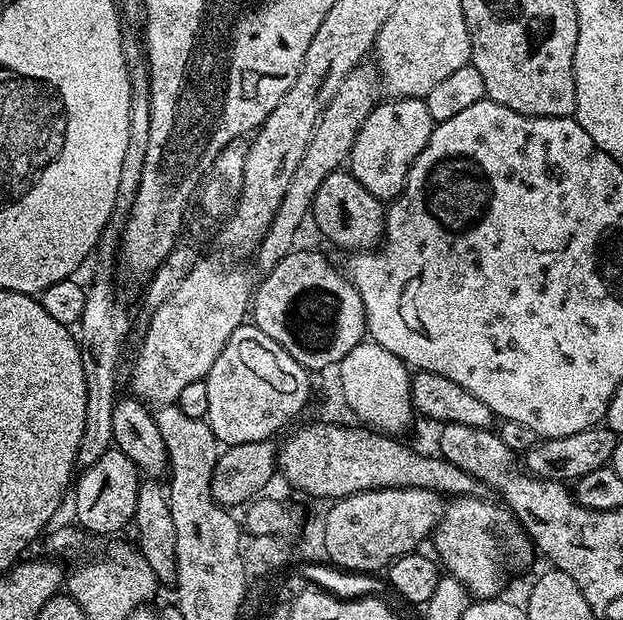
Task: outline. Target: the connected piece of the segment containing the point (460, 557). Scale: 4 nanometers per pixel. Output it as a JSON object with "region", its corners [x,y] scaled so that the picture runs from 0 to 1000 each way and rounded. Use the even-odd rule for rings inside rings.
{"region":[[[732,800],[716,808],[711,834],[698,847],[695,873],[698,871],[698,890],[703,908],[714,918],[716,927],[734,932],[750,947],[758,963],[770,968],[787,968],[799,963],[814,935],[814,927],[825,916],[846,916],[852,902],[862,897],[848,863],[839,856],[838,845],[806,811],[787,813],[787,805],[767,800]]]}

